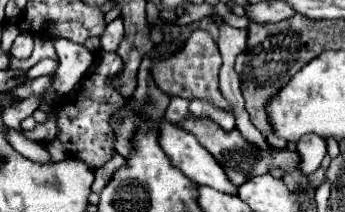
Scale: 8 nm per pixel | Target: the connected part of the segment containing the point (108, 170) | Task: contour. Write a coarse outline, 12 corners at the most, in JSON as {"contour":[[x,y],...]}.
{"contour":[[122,155],[96,169],[92,193],[100,195],[114,173],[126,163]]}

